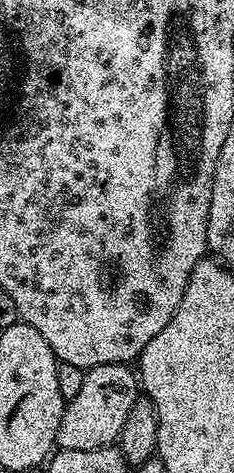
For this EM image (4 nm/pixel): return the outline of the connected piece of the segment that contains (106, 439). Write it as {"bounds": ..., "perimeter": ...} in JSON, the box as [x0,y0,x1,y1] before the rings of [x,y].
{"bounds":[56,364,138,450],"perimeter":[[[103,364],[87,369],[78,395],[65,403],[56,435],[56,448],[98,450],[113,447],[119,441],[122,426],[126,426],[126,418],[130,418],[137,399],[138,376],[129,365]]]}

